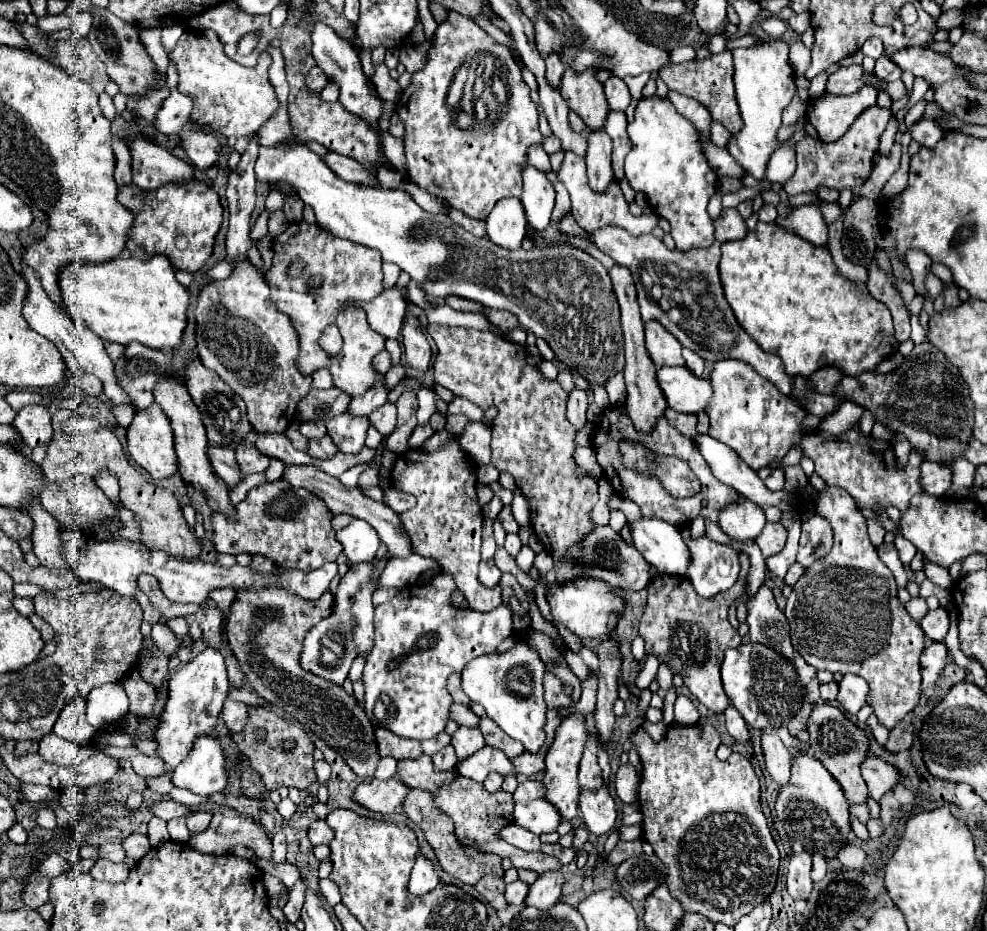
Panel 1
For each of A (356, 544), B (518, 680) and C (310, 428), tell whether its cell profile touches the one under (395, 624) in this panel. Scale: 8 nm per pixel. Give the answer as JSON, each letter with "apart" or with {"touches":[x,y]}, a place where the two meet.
{"A":"apart","B":{"touches":[477,656]},"C":"apart"}

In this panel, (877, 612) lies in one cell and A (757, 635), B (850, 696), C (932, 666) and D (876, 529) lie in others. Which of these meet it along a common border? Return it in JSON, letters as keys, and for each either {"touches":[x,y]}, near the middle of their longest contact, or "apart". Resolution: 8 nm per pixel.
{"A":{"touches":[789,629]},"B":{"touches":[865,680]},"C":{"touches":[920,667]},"D":{"touches":[869,537]}}

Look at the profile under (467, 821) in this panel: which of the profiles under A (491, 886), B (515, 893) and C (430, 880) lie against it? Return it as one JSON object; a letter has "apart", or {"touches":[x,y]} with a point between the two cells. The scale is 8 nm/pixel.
{"A":"apart","B":"apart","C":"apart"}

